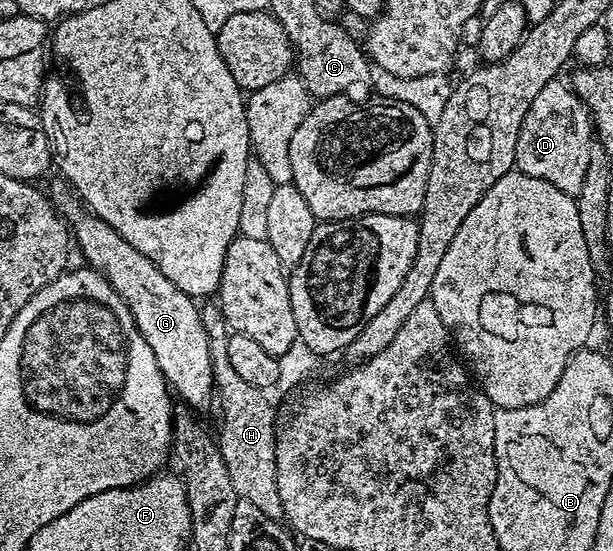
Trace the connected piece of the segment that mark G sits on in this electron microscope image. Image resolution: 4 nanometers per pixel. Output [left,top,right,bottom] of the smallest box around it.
[50,184,213,411]

